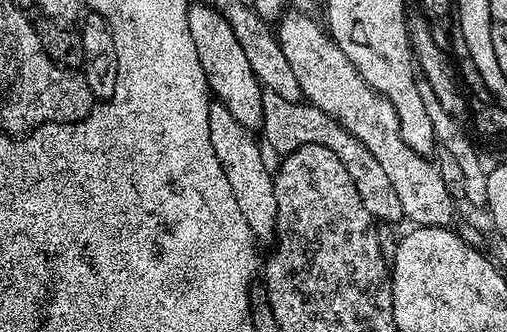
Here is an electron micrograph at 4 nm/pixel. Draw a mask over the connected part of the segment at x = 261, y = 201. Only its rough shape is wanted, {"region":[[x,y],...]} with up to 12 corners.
{"region":[[227,106],[207,130],[253,239],[277,235],[273,172]]}

